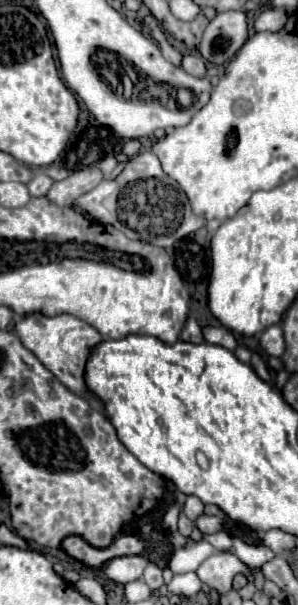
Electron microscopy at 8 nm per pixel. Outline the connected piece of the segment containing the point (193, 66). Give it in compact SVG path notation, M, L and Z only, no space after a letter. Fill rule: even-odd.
M185 54L181 58L181 68L193 76L205 76L205 62L195 54Z

